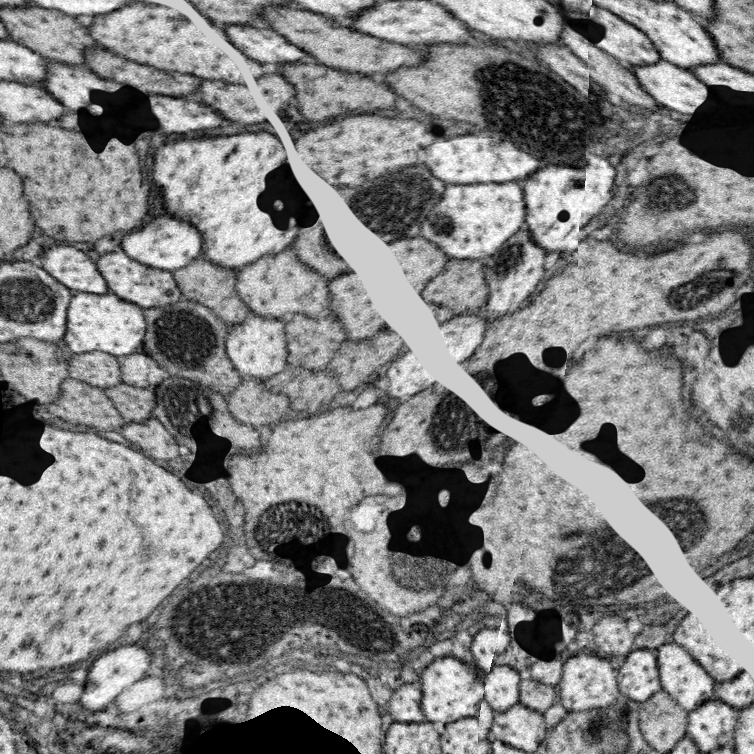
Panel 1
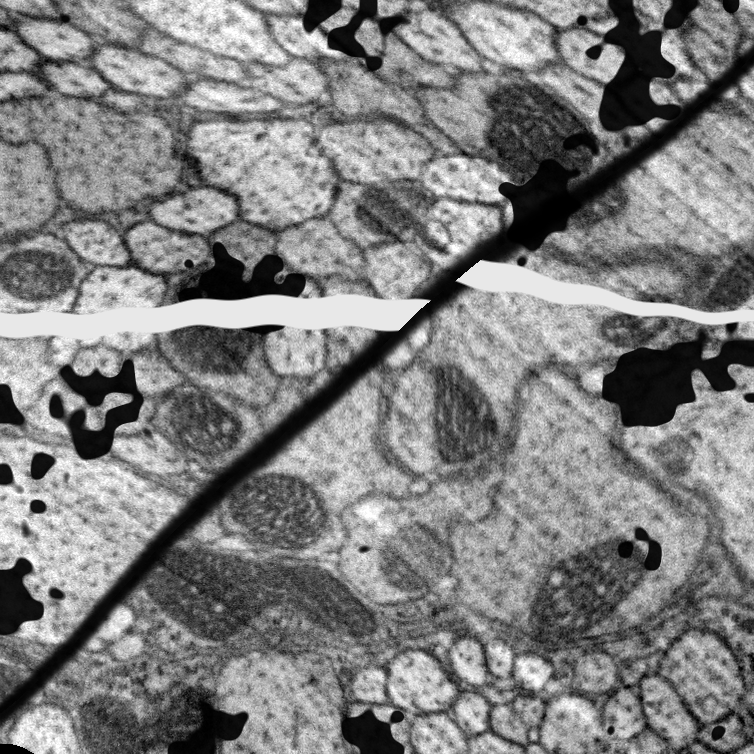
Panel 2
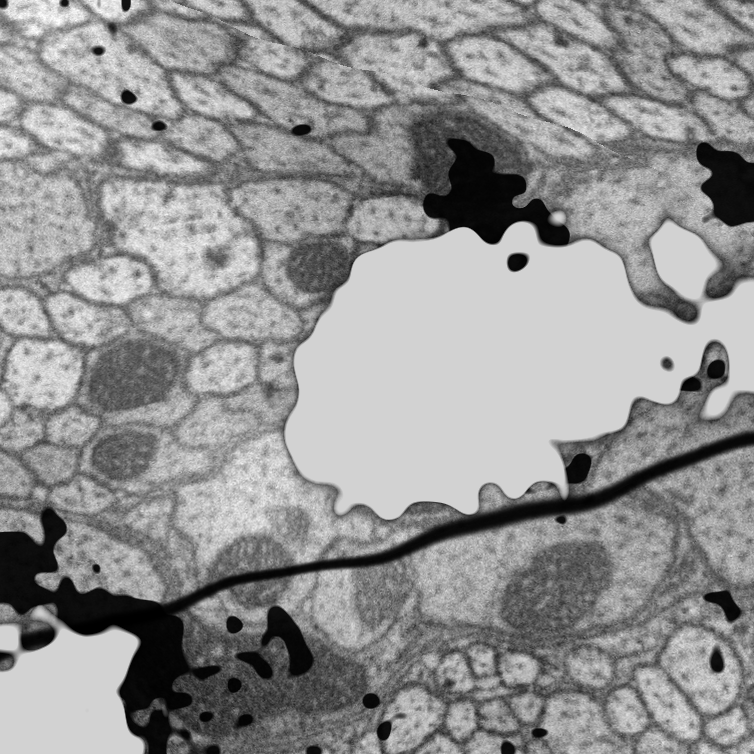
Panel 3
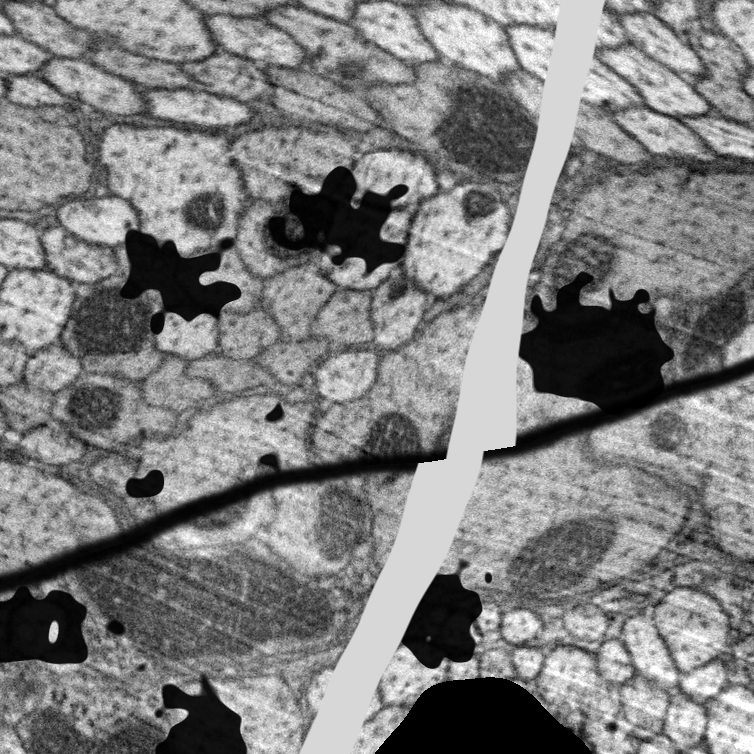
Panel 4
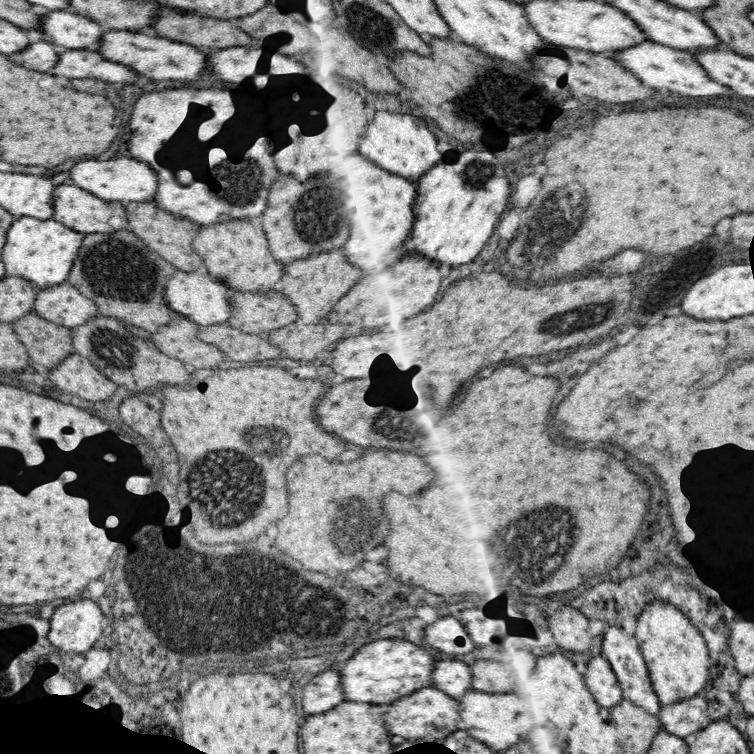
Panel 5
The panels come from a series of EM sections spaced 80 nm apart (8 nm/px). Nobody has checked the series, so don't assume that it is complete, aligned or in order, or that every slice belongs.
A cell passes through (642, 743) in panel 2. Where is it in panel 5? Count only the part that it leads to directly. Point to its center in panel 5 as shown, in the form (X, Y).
(635, 729)

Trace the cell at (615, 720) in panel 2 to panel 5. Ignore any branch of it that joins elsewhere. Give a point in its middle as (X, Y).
(601, 682)

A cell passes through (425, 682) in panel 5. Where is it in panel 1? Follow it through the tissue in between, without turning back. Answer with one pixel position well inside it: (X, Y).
(451, 690)

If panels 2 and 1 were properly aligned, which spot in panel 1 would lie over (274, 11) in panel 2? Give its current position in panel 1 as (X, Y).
(248, 24)

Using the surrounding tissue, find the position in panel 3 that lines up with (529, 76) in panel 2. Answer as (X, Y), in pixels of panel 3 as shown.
(431, 98)

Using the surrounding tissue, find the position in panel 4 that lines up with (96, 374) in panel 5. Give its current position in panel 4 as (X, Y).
(66, 438)

